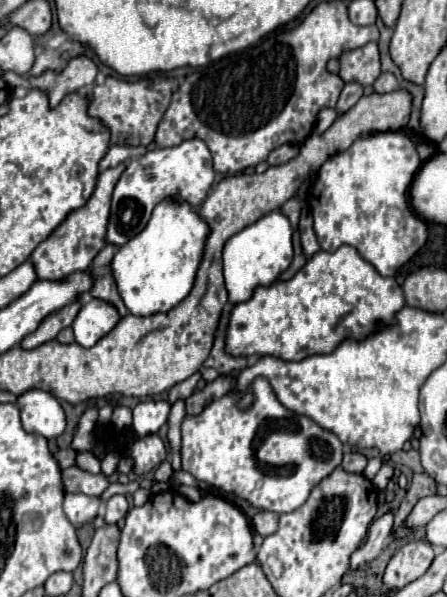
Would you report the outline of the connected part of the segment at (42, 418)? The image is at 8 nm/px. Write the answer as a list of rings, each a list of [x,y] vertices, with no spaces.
[[[30,389],[18,397],[22,427],[28,433],[40,433],[46,439],[62,435],[66,427],[64,411],[58,399],[42,389]]]

